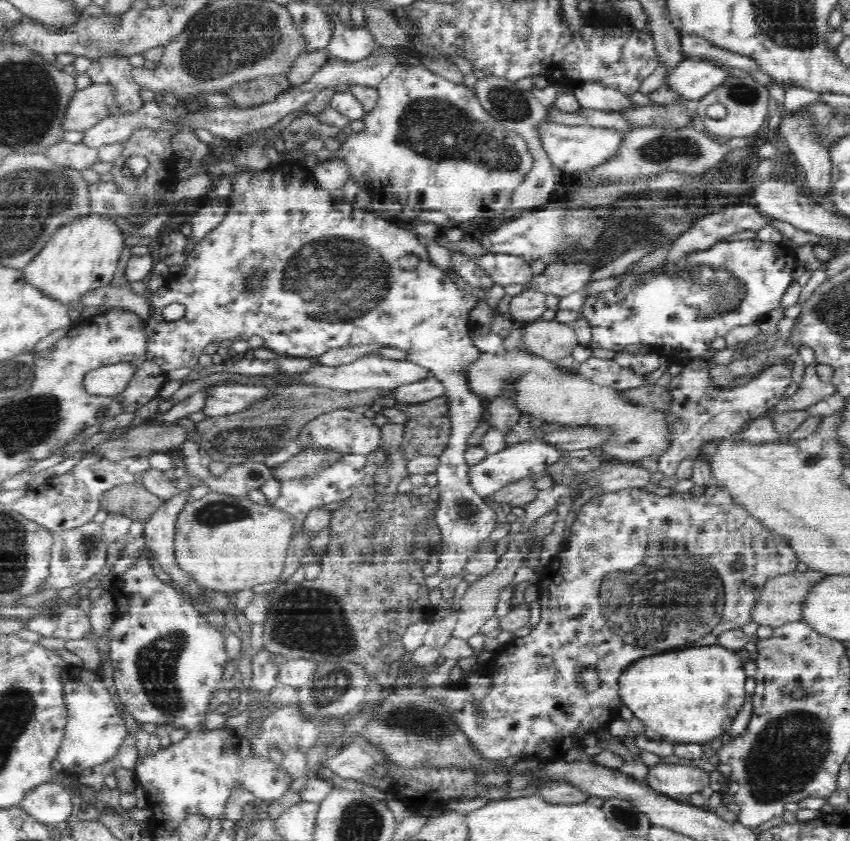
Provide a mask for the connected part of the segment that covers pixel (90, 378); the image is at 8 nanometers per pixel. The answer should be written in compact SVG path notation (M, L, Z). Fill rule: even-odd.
M120 362L89 372L84 376L83 384L90 395L115 396L124 390L133 375L134 366L128 362Z

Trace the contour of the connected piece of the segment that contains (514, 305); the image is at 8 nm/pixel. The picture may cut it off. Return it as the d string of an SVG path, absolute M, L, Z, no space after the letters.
M527 288L512 297L509 302L508 315L515 321L534 322L542 320L542 314L547 309L547 297L545 294L532 288Z

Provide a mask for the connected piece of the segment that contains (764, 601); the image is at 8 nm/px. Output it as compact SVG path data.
M807 570L771 578L754 600L750 620L758 626L771 626L773 629L800 621L799 603L806 596L806 590L824 576Z

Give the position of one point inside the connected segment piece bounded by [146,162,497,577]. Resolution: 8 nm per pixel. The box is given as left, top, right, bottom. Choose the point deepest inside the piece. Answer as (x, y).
(334, 280)

